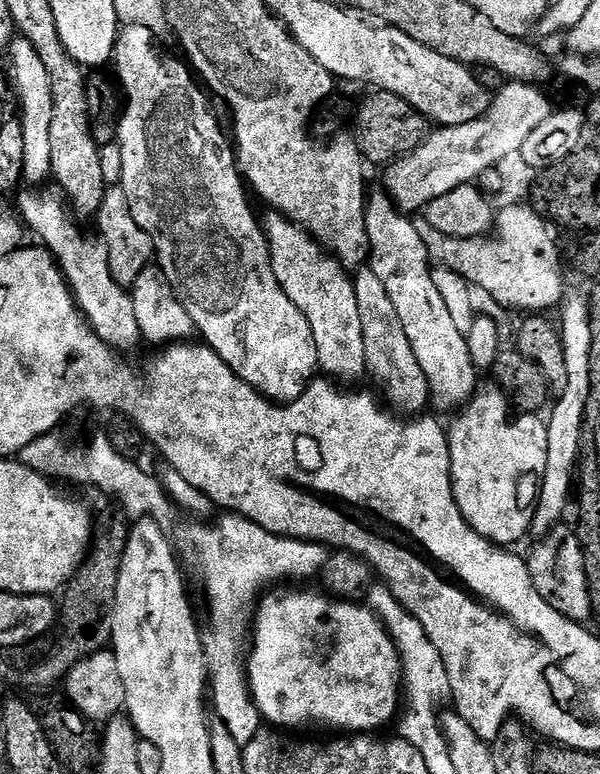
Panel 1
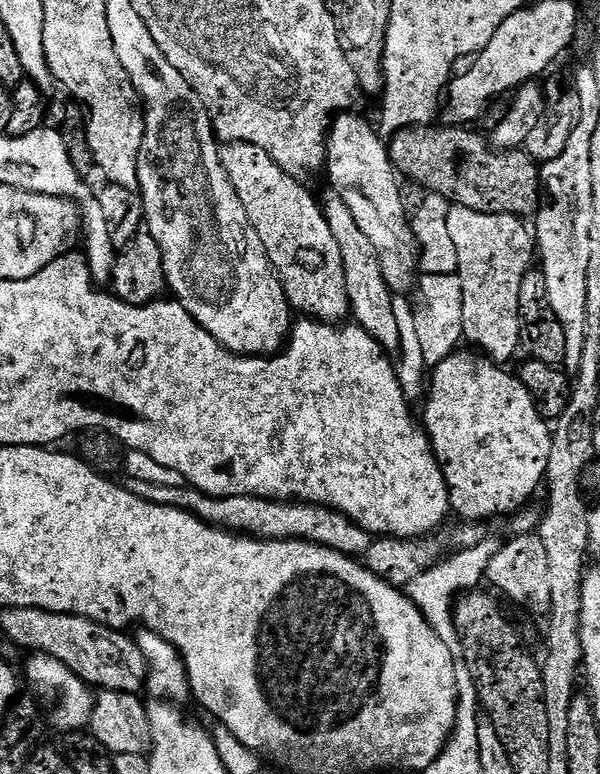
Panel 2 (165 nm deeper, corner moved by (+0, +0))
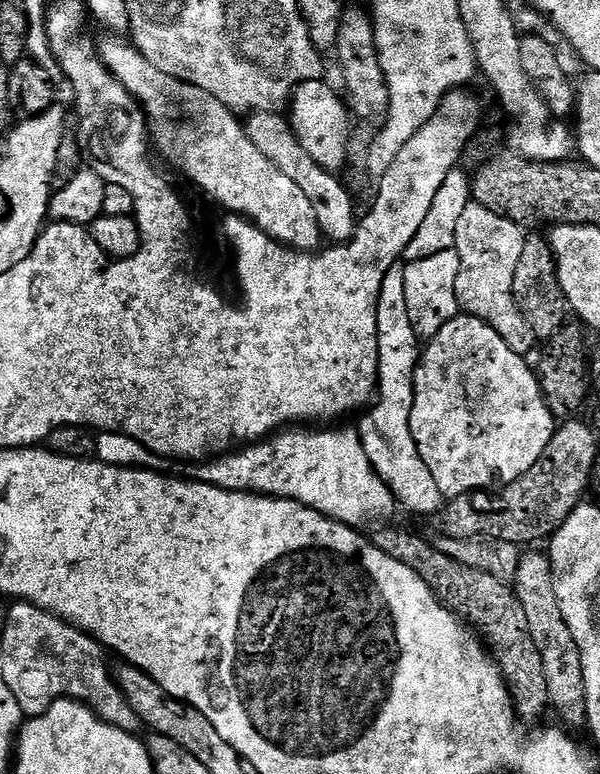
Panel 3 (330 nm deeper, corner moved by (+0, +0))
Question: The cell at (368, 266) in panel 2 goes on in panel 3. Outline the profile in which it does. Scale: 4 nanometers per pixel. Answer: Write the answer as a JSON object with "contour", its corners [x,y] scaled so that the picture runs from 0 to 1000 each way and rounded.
{"contour":[[[428,145],[418,151],[420,156],[412,156],[410,164],[420,177],[423,189],[483,230],[483,235],[492,235],[503,244],[503,251],[517,256],[517,266],[523,266],[523,276],[530,282],[530,292],[542,306],[547,305],[555,317],[567,318],[587,309],[593,302],[597,288],[597,273],[580,251],[580,243],[565,231],[568,230],[558,222],[545,222],[517,199],[510,199],[510,189],[497,183],[492,168],[487,167],[482,151],[458,145]]]}

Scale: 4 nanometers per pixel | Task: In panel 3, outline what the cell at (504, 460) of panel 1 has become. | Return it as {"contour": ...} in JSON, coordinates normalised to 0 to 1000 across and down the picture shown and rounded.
{"contour":[[[778,406],[755,410],[737,421],[737,426],[732,426],[725,435],[705,446],[700,466],[690,483],[683,556],[690,561],[690,571],[697,576],[697,587],[703,587],[703,597],[710,597],[710,607],[717,607],[717,612],[723,612],[723,623],[730,623],[730,633],[742,643],[768,641],[795,633],[813,633],[822,629],[818,625],[853,625],[863,618],[870,618],[870,612],[877,612],[883,607],[883,602],[890,602],[890,597],[897,597],[897,592],[903,592],[910,576],[920,568],[920,562],[927,559],[930,544],[907,517],[907,506],[900,503],[898,484],[890,479],[888,472],[885,475],[880,469],[882,466],[875,461],[857,457],[857,452],[850,452],[850,447],[843,447],[843,442],[837,442],[837,437],[830,437],[830,432],[817,420]]]}

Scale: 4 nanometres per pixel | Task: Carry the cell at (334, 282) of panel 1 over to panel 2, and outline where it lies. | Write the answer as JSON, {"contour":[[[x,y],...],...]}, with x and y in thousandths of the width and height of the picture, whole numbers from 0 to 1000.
{"contour":[[[380,183],[367,191],[367,207],[373,211],[377,225],[397,256],[403,256],[403,266],[410,266],[410,282],[417,282],[447,331],[447,337],[453,340],[468,367],[473,368],[473,379],[480,382],[482,393],[495,404],[507,403],[500,406],[533,416],[572,415],[582,407],[583,394],[570,323],[563,318],[563,307],[557,307],[557,301],[550,298],[550,292],[540,280],[540,270],[530,262],[528,255],[525,258],[500,239],[502,234],[495,229],[483,227],[467,218],[435,191],[422,191],[417,186]]]}

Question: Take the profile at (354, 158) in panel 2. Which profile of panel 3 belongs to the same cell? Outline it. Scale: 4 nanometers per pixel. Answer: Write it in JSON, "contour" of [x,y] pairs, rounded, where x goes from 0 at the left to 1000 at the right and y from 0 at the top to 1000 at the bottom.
{"contour":[[[538,102],[510,103],[493,112],[483,130],[483,159],[497,183],[510,189],[510,199],[517,199],[517,204],[523,204],[523,209],[530,209],[530,214],[537,214],[545,222],[565,224],[567,216],[580,212],[580,178],[587,173],[588,161],[583,159],[580,136],[570,128],[568,120],[562,115],[560,120],[550,110],[540,107]]]}

